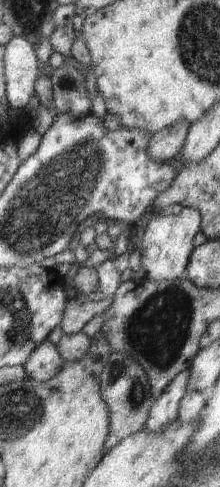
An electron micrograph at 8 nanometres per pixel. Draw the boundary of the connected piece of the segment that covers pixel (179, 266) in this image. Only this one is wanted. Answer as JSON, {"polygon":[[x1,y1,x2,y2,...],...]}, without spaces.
{"polygon":[[192,206,182,208,178,214,167,216,154,214,145,228,140,249,141,268,146,272,145,277,154,282,164,282,185,276,190,254,194,250,192,242,199,230,201,230,200,212]]}

